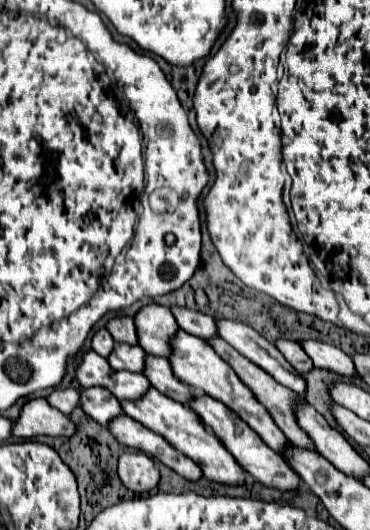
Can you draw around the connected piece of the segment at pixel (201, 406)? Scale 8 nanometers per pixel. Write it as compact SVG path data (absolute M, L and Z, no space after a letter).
M195 396L195 400L189 402L189 408L193 408L197 414L201 414L201 420L205 422L205 426L209 426L217 438L221 438L221 442L225 444L225 448L235 456L235 460L261 484L269 486L269 488L277 488L283 492L291 492L291 490L299 490L299 482L301 478L297 476L297 472L283 460L281 454L277 454L275 450L271 450L269 446L265 446L265 442L259 438L259 434L255 434L245 422L241 422L241 418L237 414L233 414L233 410L229 410L225 404L209 398L209 396Z

